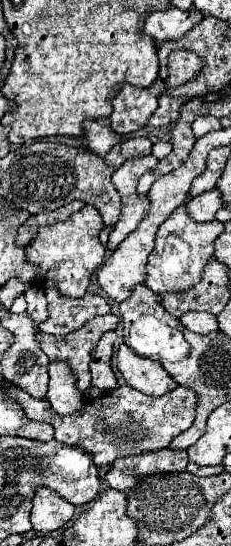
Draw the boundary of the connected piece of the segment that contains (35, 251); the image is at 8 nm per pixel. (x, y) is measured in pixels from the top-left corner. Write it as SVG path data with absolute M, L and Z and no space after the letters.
M86 204L80 212L72 214L68 220L40 228L32 242L26 246L26 260L38 268L34 286L42 290L54 286L62 296L82 298L88 290L90 276L104 260L106 248L98 240L102 226L104 222L100 212L94 206Z

